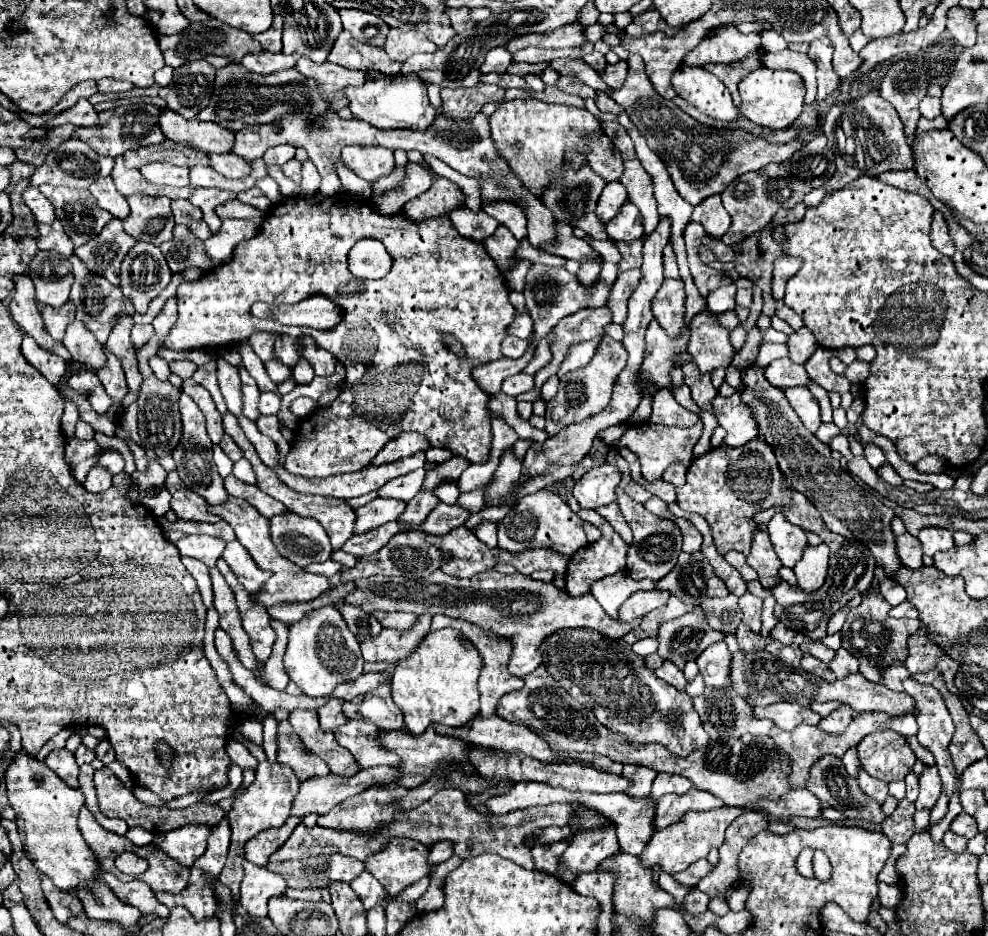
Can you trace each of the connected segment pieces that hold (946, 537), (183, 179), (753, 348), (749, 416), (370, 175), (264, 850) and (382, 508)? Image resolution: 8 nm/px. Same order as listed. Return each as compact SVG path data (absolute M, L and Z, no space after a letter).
M923 528L919 532L919 542L923 546L923 554L933 556L935 552L945 552L955 546L953 534L945 528Z
M147 164L141 168L141 174L153 184L167 186L187 186L189 184L189 168L173 166L173 164Z
M753 328L747 336L747 344L737 352L737 356L733 358L733 366L737 370L745 370L749 366L755 364L755 358L759 354L759 346L761 346L761 338L759 338L759 330Z
M743 384L729 398L715 396L713 404L711 404L719 426L727 430L727 436L723 440L727 446L741 446L745 442L753 440L753 436L759 436L757 422L753 420L753 412L741 400L741 388L743 388Z
M349 146L343 148L341 154L343 162L363 180L367 182L377 182L383 176L389 176L395 170L395 158L389 148L381 146Z
M289 816L289 820L281 826L281 828L267 828L263 832L259 832L257 836L253 836L247 844L245 844L245 858L257 866L265 866L269 856L281 848L285 844L285 840L291 836L291 832L295 830L295 826L301 822L301 818L297 816Z
M375 498L373 502L361 506L355 510L355 534L369 532L371 528L377 528L381 524L393 522L399 518L399 514L405 510L405 502L401 500L391 500L391 498Z

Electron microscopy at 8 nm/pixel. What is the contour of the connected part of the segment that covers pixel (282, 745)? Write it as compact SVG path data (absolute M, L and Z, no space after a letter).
M287 720L279 722L277 746L279 746L277 762L287 764L295 772L299 782L305 782L313 776L329 774L329 768L325 768L323 760L317 760L317 756L313 756L313 752L305 752L301 738L293 732L293 728Z

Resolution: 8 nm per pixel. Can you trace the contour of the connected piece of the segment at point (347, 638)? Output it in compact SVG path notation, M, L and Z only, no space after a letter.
M335 606L309 612L303 620L291 624L285 652L285 670L289 678L311 698L331 696L337 684L353 682L363 674L363 656L357 638L349 632L343 616Z

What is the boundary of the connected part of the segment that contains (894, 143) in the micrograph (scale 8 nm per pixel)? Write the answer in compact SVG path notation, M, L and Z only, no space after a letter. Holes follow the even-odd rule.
M869 92L867 96L851 104L851 108L831 108L823 122L823 132L829 138L831 152L835 154L837 170L825 182L825 186L817 190L817 194L809 192L803 198L807 206L817 206L825 192L841 190L849 182L857 180L859 176L879 176L887 170L911 170L913 168L913 154L903 134L903 124L897 112L893 112L893 108L889 108L889 104L881 100L879 92ZM875 110L883 110L883 116L879 116L879 112Z

